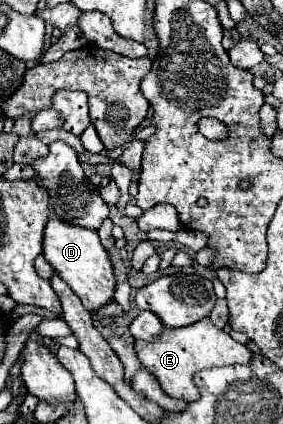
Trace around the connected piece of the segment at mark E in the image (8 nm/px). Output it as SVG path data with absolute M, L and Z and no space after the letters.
M204 319L202 323L192 323L188 327L164 327L164 331L152 341L136 341L134 345L138 359L142 365L158 379L160 387L166 395L186 401L196 401L198 389L192 383L192 375L200 369L208 367L222 367L222 365L246 365L250 361L250 351L246 345L236 343L224 329L218 329L210 319Z

